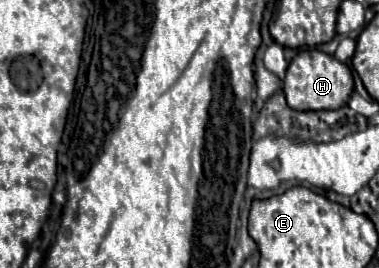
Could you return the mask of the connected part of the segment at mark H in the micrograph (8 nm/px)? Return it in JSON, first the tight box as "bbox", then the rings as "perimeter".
{"bbox":[284,49,354,111],"perimeter":[[[318,49],[300,51],[288,65],[284,77],[284,95],[292,109],[296,111],[334,111],[348,103],[354,91],[354,81],[348,65],[340,63],[334,55]]]}

